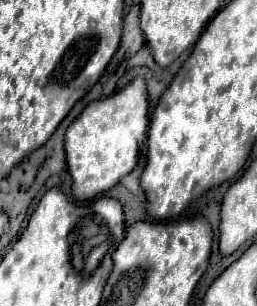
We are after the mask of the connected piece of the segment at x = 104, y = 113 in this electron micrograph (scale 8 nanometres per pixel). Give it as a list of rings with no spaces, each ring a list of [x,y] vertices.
[[[133,78],[119,92],[95,100],[85,106],[79,118],[67,128],[65,152],[67,168],[73,178],[73,194],[77,200],[89,200],[113,188],[139,162],[149,128],[149,100],[143,78]]]

